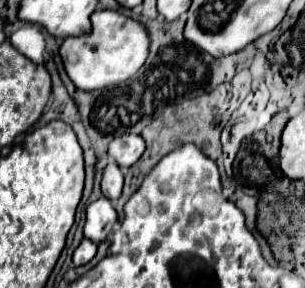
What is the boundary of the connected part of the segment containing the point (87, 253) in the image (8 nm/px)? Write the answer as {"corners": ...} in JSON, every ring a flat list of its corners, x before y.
{"corners":[[83,238,83,242,79,244,79,248,77,248,75,254,73,254,73,264,75,264,75,266,87,264,89,260,95,258,95,252,97,252,97,246,95,246,93,242,89,242,87,238]]}

